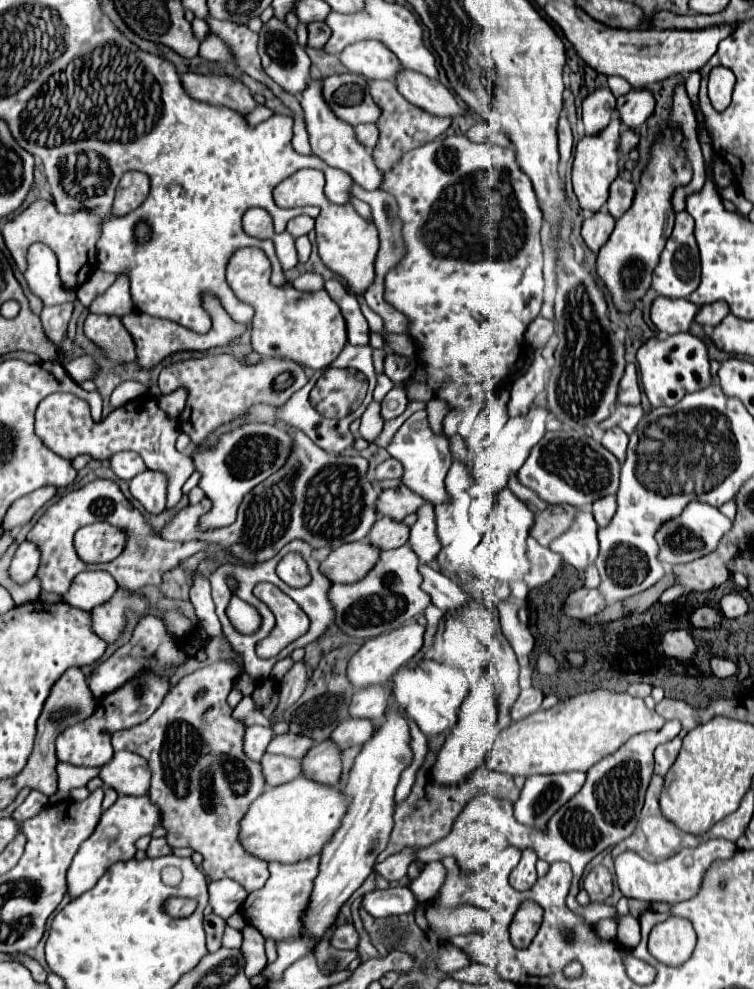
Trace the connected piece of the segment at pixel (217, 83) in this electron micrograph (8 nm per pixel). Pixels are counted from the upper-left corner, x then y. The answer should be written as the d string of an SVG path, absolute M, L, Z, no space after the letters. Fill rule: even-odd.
M190 71L182 75L182 83L186 91L198 101L226 105L244 115L248 115L256 107L250 89L234 75L200 75Z

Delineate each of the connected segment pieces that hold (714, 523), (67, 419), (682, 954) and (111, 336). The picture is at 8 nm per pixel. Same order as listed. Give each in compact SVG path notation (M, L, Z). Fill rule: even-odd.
M692 501L686 505L686 509L674 517L662 523L662 527L656 533L656 541L658 541L658 561L664 567L674 567L674 565L684 565L690 563L694 559L700 559L708 553L712 553L720 541L720 537L730 531L732 521L728 517L724 517L716 507L700 503L700 501Z
M54 393L54 395L48 395L38 405L38 409L36 409L36 433L40 435L40 439L52 451L56 451L58 455L68 457L68 459L74 459L74 457L78 457L82 453L92 455L92 459L108 459L110 455L114 455L114 453L120 451L136 451L144 459L144 463L146 463L148 469L166 471L166 475L170 477L170 483L168 483L168 503L166 503L166 507L174 507L180 501L180 497L182 497L182 485L194 473L192 459L188 459L184 453L180 453L176 449L176 439L180 435L178 419L170 419L168 413L158 407L158 401L130 401L122 409L114 409L106 419L102 419L100 423L96 423L96 421L92 421L90 407L88 407L88 403L84 399L78 399L76 395L66 395L66 393Z
M670 917L650 931L648 951L664 965L680 965L692 955L694 943L696 935L690 923L680 917Z
M90 313L84 323L84 333L98 347L102 347L110 355L110 359L122 363L136 359L132 335L126 331L122 319L116 315Z

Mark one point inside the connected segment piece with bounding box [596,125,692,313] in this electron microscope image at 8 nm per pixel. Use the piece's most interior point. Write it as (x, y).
(625, 264)

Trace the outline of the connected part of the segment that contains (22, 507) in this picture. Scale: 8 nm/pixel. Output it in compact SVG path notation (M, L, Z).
M48 485L48 487L42 487L42 489L32 491L26 497L20 497L8 509L8 513L4 517L4 523L2 523L2 529L4 531L10 531L10 529L16 529L16 527L24 527L26 523L30 523L30 519L36 515L36 511L40 507L44 507L54 495L56 495L56 487Z

